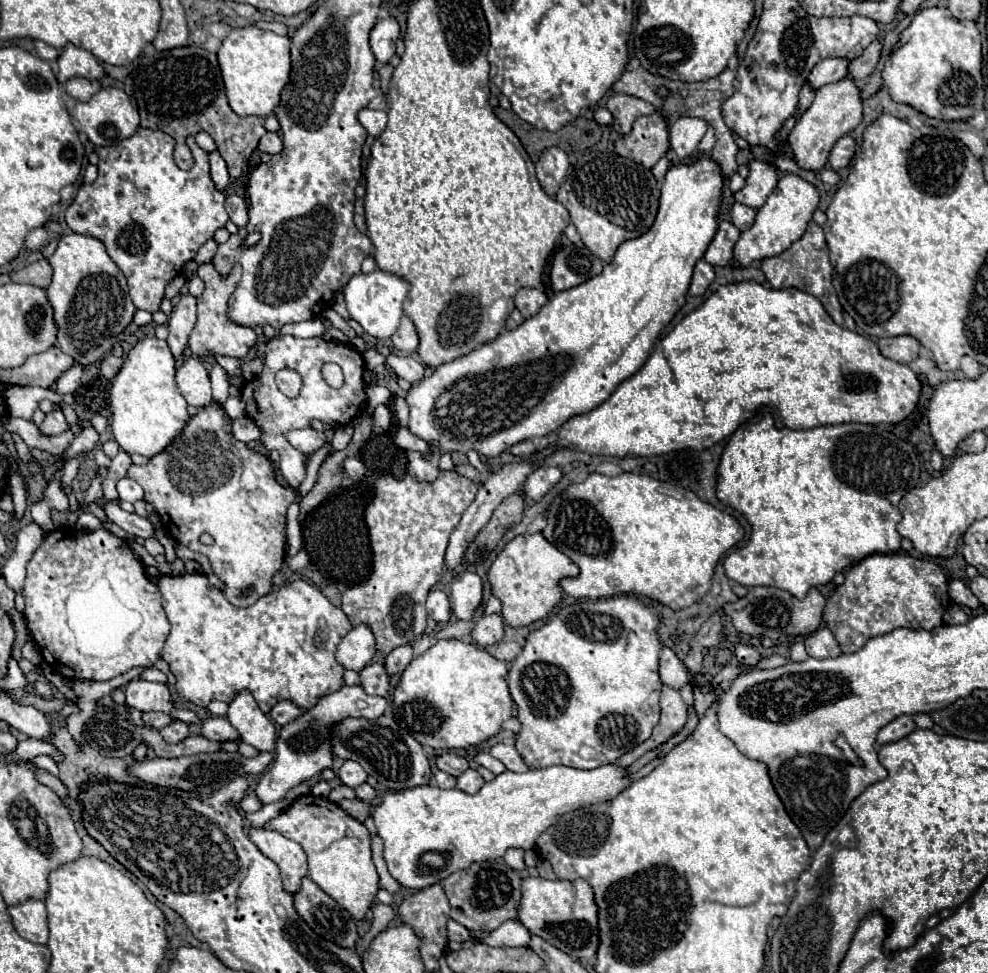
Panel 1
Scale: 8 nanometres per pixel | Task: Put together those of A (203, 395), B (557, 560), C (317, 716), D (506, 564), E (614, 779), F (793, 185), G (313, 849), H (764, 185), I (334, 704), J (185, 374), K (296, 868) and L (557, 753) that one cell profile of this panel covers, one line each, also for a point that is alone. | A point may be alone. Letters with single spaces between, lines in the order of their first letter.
A J
B D
C I
E
F
G
H
K
L

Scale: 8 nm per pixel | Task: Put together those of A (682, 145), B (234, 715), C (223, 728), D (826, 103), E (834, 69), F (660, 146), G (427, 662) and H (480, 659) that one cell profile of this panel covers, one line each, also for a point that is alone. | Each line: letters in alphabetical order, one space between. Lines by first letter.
A
B
C
D
E
F
G H

